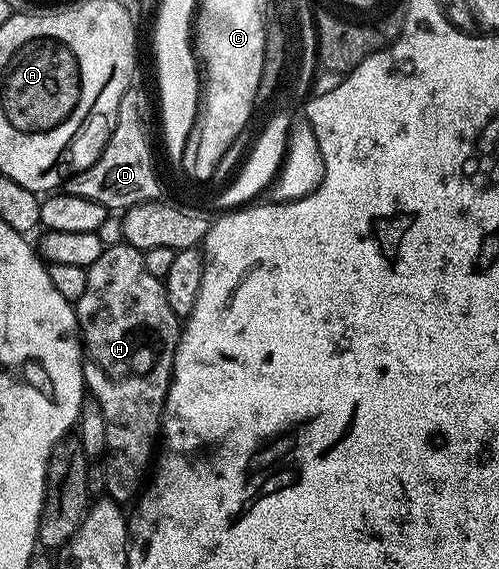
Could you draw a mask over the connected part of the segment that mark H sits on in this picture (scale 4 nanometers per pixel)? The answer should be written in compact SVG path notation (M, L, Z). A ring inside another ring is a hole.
M121 243L105 247L102 255L98 255L98 259L94 259L87 270L86 291L82 291L82 299L74 302L82 349L87 361L84 366L84 383L91 400L101 407L106 425L108 448L102 461L104 489L108 492L105 494L117 505L124 507L127 501L135 497L137 500L141 496L154 465L154 454L162 433L166 395L172 386L172 368L176 345L182 332L182 321L170 308L163 280L146 271L144 254L133 245Z

